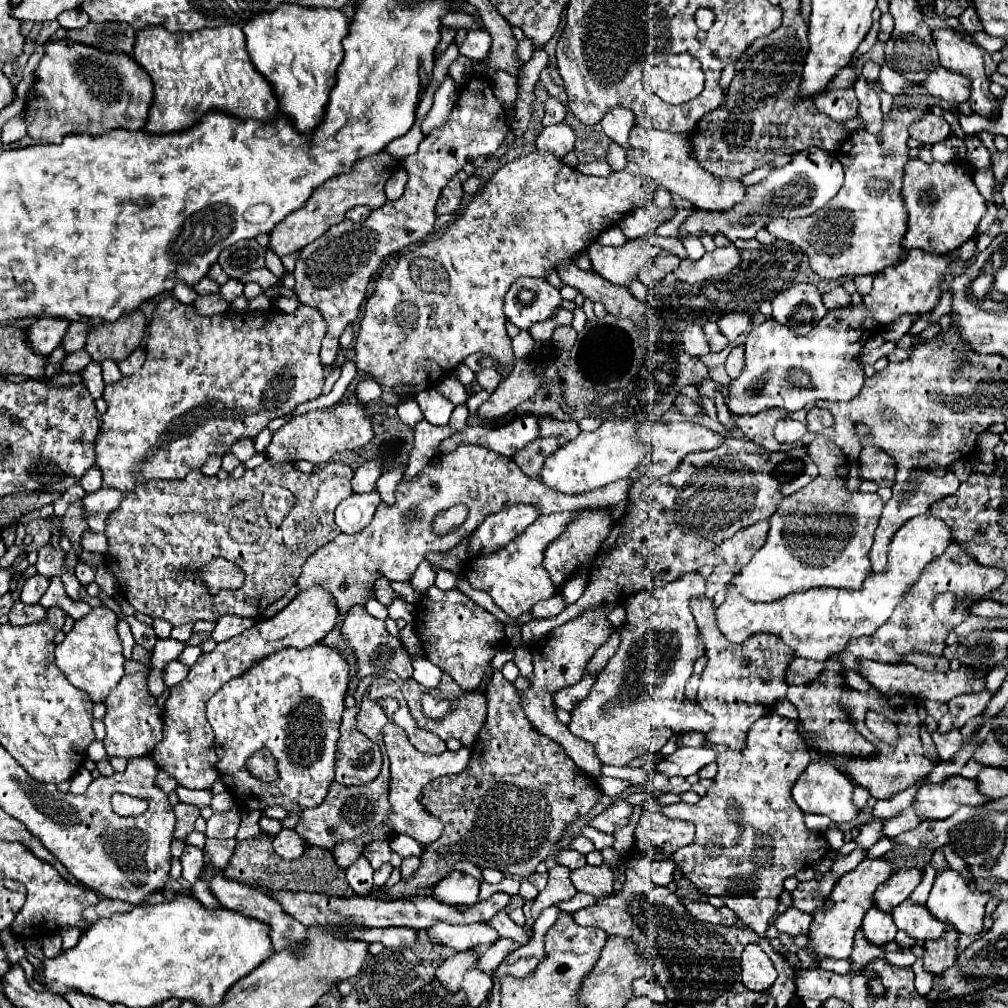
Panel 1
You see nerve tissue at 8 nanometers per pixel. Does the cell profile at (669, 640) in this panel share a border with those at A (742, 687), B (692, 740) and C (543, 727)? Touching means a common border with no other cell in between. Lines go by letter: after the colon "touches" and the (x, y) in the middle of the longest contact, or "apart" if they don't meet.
A: touches (696, 622)
B: touches (694, 731)
C: touches (586, 742)

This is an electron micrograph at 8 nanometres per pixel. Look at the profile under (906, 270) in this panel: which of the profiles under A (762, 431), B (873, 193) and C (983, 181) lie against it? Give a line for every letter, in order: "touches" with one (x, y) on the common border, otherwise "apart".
A: touches (746, 415)
B: touches (889, 267)
C: apart

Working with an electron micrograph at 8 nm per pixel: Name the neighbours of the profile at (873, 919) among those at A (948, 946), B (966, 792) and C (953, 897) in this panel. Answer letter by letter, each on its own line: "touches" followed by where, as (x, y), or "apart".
A: apart
B: apart
C: apart

